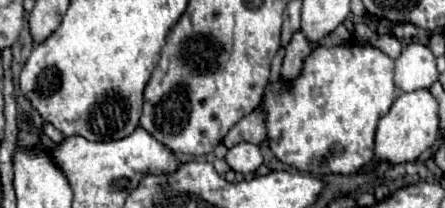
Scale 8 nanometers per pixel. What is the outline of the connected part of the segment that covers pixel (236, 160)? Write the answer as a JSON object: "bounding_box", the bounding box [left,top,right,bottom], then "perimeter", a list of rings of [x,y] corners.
{"bounding_box":[226,142,262,174],"perimeter":[[[240,142],[228,150],[226,162],[230,164],[230,168],[234,172],[248,174],[248,172],[254,172],[262,164],[262,154],[260,154],[260,148],[256,144]]]}

